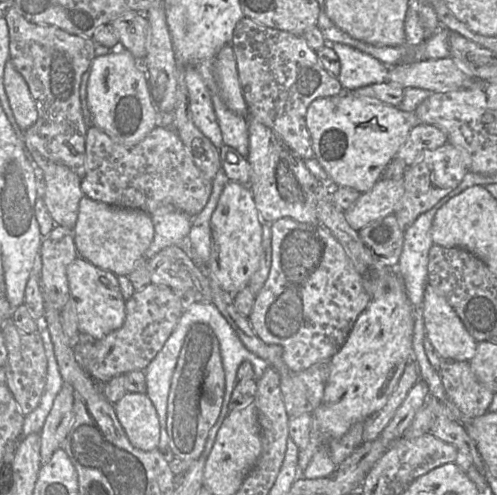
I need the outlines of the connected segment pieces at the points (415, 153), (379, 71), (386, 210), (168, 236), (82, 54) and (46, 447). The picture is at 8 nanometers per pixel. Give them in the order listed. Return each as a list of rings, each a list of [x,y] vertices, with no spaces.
[[[417,123],[410,131],[406,142],[396,157],[412,166],[425,151],[435,150],[448,143],[446,134],[437,126]]]
[[[330,44],[339,57],[341,70],[339,82],[346,91],[379,84],[388,80],[389,67],[374,58],[346,44]]]
[[[403,178],[380,179],[371,190],[360,194],[355,203],[344,212],[347,222],[359,231],[368,224],[393,214],[403,194]]]
[[[160,207],[150,215],[154,228],[151,244],[145,252],[150,259],[161,250],[185,242],[190,233],[193,218],[172,207]]]
[[[13,6],[8,9],[4,19],[9,30],[9,61],[25,79],[38,112],[35,124],[24,131],[23,142],[29,158],[39,170],[55,163],[62,164],[81,179],[85,175],[87,127],[81,109],[80,83],[96,56],[93,37],[72,35],[56,26],[30,23]]]
[[[63,384],[39,433],[42,465],[49,461],[58,448],[62,447],[73,423],[73,405],[74,389],[69,384]]]

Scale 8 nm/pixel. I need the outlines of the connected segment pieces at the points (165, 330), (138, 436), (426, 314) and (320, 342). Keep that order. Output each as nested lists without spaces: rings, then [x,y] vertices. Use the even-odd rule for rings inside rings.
[[[149,284],[135,291],[125,302],[123,325],[102,339],[95,340],[92,346],[92,371],[88,374],[96,384],[105,384],[117,375],[144,371],[164,346],[183,311],[178,297],[166,286]]]
[[[125,393],[114,404],[114,410],[127,438],[135,448],[152,451],[158,447],[159,418],[146,393]]]
[[[427,284],[422,303],[425,335],[442,360],[470,361],[478,342],[448,301]]]
[[[285,217],[278,219],[271,223],[271,248],[272,258],[269,276],[261,289],[261,291],[255,295],[252,311],[248,316],[248,320],[255,334],[266,344],[276,344],[283,348],[283,361],[292,372],[303,371],[317,362],[323,360],[329,360],[345,343],[356,319],[363,310],[368,306],[371,301],[371,297],[367,294],[363,288],[361,278],[355,270],[351,260],[345,253],[342,245],[339,241],[320,223],[318,224],[306,224],[298,222],[292,218]]]

